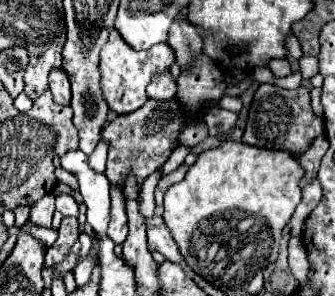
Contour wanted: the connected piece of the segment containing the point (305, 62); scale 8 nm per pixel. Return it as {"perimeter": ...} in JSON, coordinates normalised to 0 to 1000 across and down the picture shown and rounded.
{"perimeter":[[[904,189],[904,196],[893,203],[893,216],[899,216],[899,250],[904,250],[904,264],[928,264],[928,257],[940,257],[940,250],[952,243],[952,230],[946,230],[946,196],[940,196],[940,189]]]}

